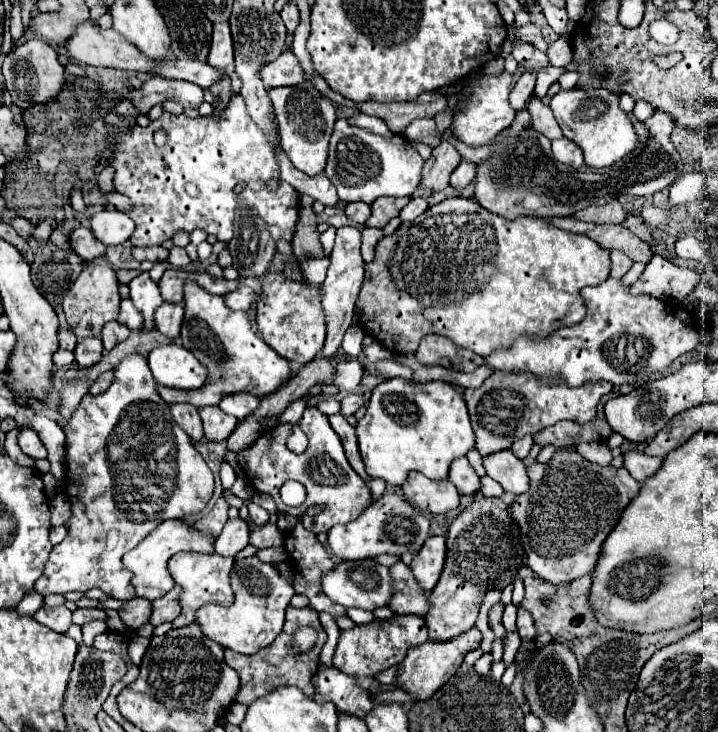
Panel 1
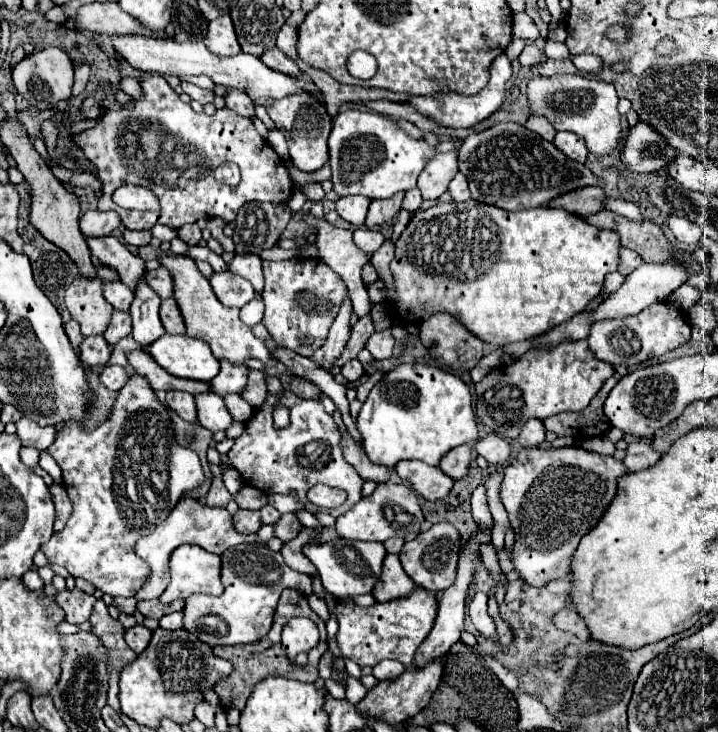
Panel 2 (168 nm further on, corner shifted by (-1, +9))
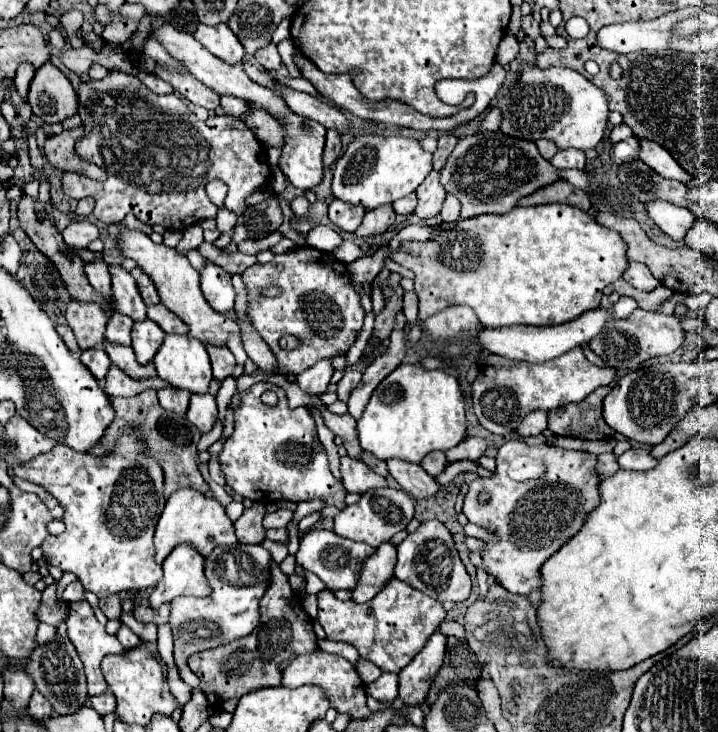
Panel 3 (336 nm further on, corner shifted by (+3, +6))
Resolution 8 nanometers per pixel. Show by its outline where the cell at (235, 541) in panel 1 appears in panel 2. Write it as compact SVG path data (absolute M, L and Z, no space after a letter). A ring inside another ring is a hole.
M239 509L233 515L233 525L239 533L257 533L263 525L259 511L247 511L247 509Z

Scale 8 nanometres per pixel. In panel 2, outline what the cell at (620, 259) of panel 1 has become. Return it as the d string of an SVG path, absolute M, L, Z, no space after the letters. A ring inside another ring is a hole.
M621 247L621 249L619 249L619 255L621 255L621 265L619 265L619 273L621 273L621 275L629 275L629 273L633 273L633 271L643 263L641 255L635 253L633 249L625 249L625 247Z

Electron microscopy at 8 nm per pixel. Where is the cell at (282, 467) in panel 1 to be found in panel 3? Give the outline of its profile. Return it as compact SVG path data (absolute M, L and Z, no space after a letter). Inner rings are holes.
M257 382L241 392L241 406L235 412L235 432L225 442L219 454L219 464L227 484L239 496L253 502L269 504L291 500L299 504L319 498L325 506L337 506L339 510L347 506L345 486L329 470L327 452L317 438L313 416L305 406L289 408L285 390L271 382ZM267 390L279 394L279 404L275 408L261 402L261 394Z

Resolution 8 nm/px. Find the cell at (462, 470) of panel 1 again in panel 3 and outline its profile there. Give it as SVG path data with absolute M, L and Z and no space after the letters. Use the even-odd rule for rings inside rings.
M429 452L429 454L423 458L423 462L421 462L421 466L425 468L425 472L431 474L431 476L439 476L439 474L445 470L447 464L449 464L449 462L445 460L445 452Z

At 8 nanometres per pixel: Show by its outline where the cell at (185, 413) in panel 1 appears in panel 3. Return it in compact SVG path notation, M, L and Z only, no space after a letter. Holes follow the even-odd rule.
M163 388L157 392L159 396L159 404L169 410L169 412L175 412L179 416L185 416L187 408L189 408L189 398L191 398L191 392L185 392L185 390L179 390L179 388Z

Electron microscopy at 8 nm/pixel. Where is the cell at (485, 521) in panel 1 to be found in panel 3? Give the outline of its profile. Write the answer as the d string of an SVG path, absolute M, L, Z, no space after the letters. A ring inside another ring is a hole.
M437 630L411 664L399 672L399 698L405 700L407 706L421 706L425 702L427 690L443 664L445 644L447 636Z

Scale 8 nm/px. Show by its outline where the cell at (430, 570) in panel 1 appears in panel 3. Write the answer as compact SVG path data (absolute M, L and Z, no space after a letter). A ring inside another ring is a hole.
M439 520L423 522L413 534L409 534L397 546L395 578L411 584L439 602L463 602L471 592L471 576L467 574L459 552L453 542L453 534Z

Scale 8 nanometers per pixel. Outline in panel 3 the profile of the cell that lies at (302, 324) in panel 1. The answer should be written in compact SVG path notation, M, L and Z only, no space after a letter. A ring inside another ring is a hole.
M301 246L275 256L275 262L257 262L243 272L243 280L249 290L249 318L253 328L273 350L281 370L291 374L301 374L319 358L345 354L363 326L365 314L359 294L351 288L347 268L337 258L331 258L333 256L327 252ZM269 286L277 286L281 292L277 296L265 296L263 290ZM285 334L297 336L301 346L297 350L283 350L277 342Z

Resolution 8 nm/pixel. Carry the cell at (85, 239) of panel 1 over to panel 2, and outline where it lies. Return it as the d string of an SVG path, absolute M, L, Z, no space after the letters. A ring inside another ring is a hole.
M95 237L87 239L87 245L91 253L109 269L117 271L119 279L131 287L131 291L137 289L139 277L145 273L145 263L137 255L133 255L123 243L119 243L115 237Z

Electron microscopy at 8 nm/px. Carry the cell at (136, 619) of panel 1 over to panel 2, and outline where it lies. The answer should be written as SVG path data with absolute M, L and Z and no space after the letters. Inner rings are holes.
M115 597L113 599L113 605L121 611L121 613L133 613L135 607L137 607L137 599L135 597Z

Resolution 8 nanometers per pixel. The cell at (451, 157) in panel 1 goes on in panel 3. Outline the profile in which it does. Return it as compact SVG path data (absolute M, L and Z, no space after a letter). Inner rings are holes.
M429 172L429 176L423 180L423 184L417 188L417 198L419 198L419 204L415 208L415 214L419 218L431 218L435 214L439 214L441 206L443 206L443 200L445 200L445 188L441 188L441 182L439 182L439 172Z

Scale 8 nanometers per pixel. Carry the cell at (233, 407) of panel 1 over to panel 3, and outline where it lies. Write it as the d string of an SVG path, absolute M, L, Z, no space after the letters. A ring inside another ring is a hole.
M209 346L207 348L209 358L211 358L211 366L213 366L213 378L223 382L227 376L233 374L233 368L237 366L233 354L229 352L229 348L217 348L217 346Z

